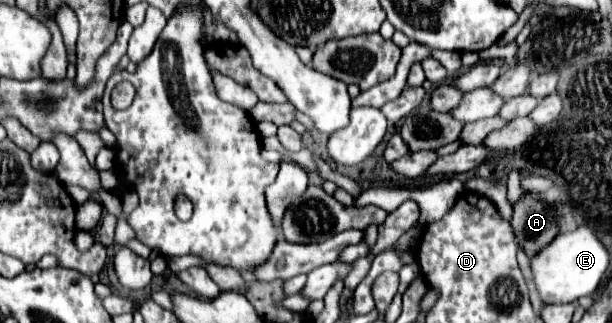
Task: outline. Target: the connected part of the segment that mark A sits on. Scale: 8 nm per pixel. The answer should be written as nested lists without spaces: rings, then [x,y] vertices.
[[[522,191],[522,197],[512,205],[510,227],[516,237],[518,247],[532,257],[540,253],[554,237],[562,233],[562,225],[566,219],[566,205],[556,199],[548,201],[536,197],[534,193]]]

